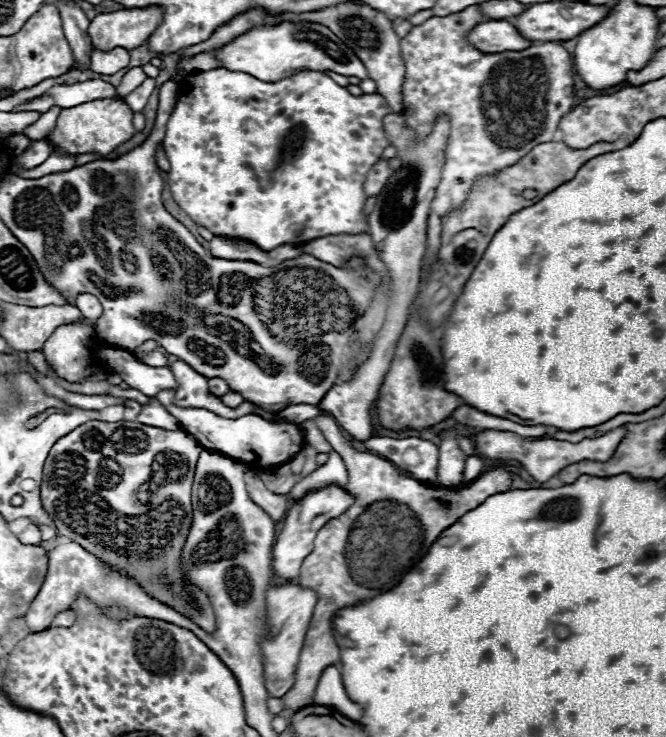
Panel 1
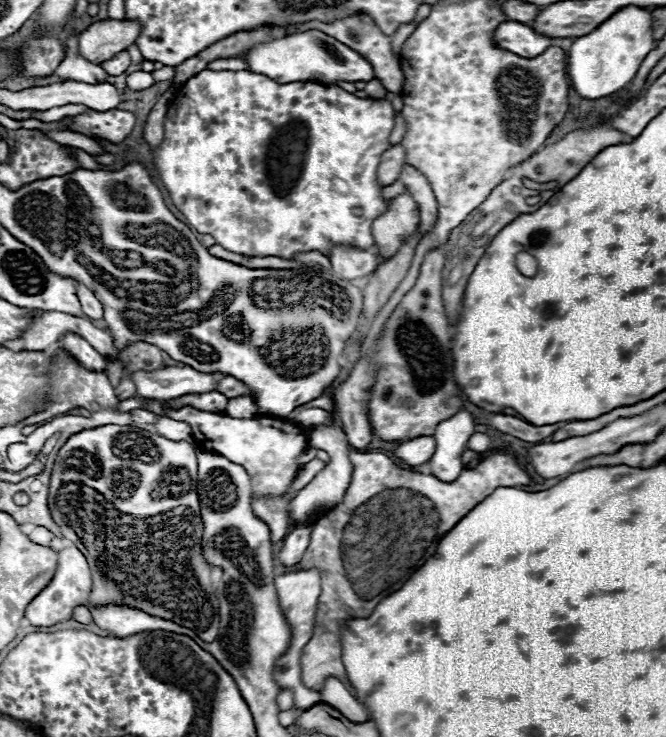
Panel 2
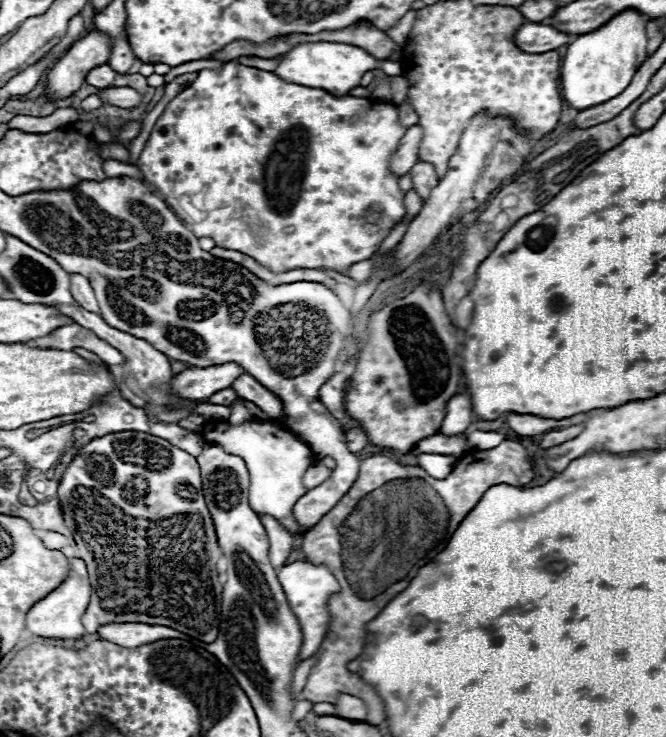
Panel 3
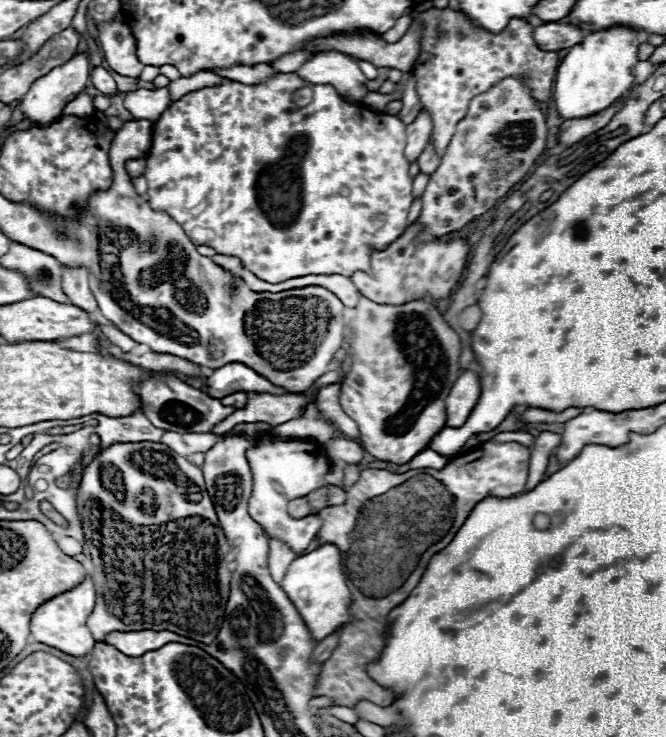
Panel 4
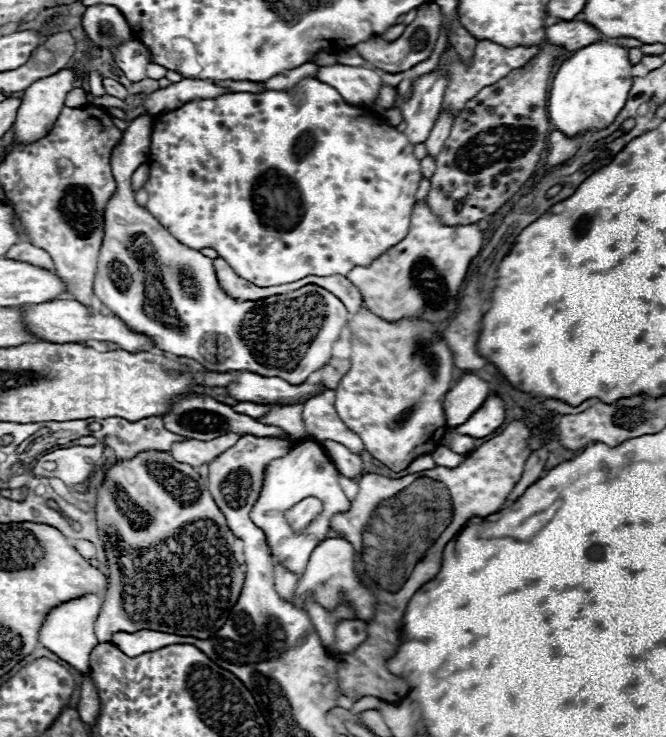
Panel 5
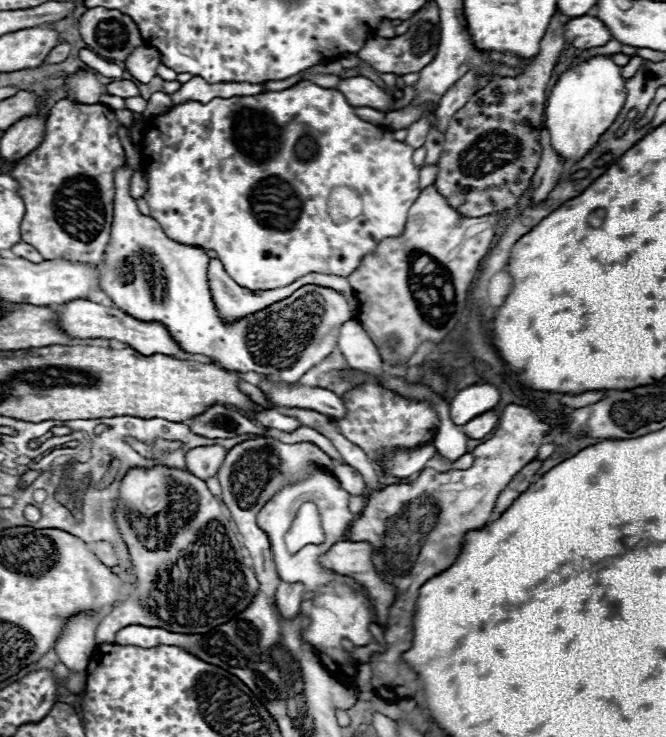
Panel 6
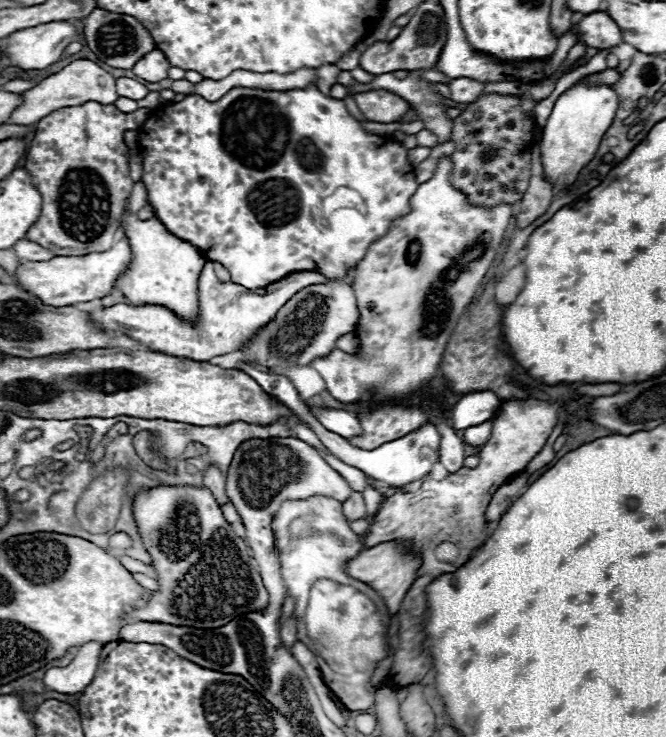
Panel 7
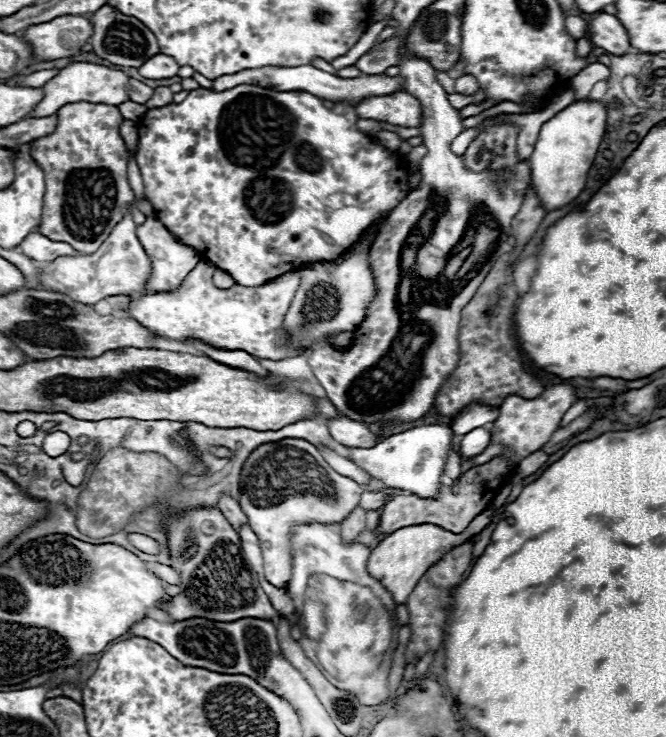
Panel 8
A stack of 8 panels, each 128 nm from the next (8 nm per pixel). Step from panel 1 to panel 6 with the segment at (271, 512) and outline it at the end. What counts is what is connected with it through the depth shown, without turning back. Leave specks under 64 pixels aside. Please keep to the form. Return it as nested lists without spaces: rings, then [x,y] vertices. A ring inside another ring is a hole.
[[[280,584],[276,590],[276,604],[284,620],[294,620],[300,614],[302,584]]]

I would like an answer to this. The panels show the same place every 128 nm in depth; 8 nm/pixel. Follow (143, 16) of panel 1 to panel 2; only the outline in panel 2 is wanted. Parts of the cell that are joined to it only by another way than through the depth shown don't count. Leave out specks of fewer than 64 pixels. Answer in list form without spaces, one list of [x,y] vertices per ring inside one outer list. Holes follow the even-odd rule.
[[[100,20],[78,36],[78,54],[84,60],[102,64],[126,50],[138,38],[140,24],[132,20]]]

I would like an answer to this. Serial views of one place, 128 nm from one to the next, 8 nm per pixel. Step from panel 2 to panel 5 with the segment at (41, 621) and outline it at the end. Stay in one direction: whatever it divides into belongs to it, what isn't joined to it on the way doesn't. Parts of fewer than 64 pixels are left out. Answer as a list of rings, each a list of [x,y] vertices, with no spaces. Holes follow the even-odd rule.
[[[82,596],[70,602],[64,602],[50,610],[46,616],[42,630],[40,630],[40,644],[52,650],[58,658],[80,670],[82,674],[88,672],[88,658],[92,648],[96,646],[96,636],[94,636],[94,620],[98,618],[100,612],[100,596]]]

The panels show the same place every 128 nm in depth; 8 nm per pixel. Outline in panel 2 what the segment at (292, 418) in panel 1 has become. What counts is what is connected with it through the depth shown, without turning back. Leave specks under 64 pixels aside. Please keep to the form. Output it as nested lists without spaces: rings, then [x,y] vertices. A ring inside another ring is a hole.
[[[326,390],[320,398],[316,398],[314,402],[310,402],[308,406],[310,406],[310,408],[322,408],[322,410],[326,410],[326,412],[334,412],[334,398],[332,398],[332,392]]]

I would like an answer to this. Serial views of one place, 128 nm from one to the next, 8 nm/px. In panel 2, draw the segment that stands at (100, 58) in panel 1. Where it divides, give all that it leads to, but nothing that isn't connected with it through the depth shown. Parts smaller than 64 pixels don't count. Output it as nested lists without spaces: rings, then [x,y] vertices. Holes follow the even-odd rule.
[[[122,50],[122,52],[118,52],[113,58],[110,58],[110,60],[102,62],[102,68],[104,68],[108,74],[112,74],[112,76],[122,74],[130,65],[131,58],[126,50]]]

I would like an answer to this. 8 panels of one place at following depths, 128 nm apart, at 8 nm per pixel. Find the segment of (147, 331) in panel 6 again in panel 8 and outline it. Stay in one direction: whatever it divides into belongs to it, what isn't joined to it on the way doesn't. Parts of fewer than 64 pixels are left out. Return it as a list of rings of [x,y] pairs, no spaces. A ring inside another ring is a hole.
[[[200,262],[174,292],[146,294],[132,302],[126,312],[156,336],[168,336],[180,342],[186,338],[198,338],[216,348],[244,350],[266,360],[296,358],[308,352],[306,348],[294,348],[290,344],[290,336],[286,336],[284,330],[286,312],[300,284],[300,276],[296,272],[288,272],[268,284],[254,288],[236,284],[228,290],[220,290],[212,284],[214,270],[214,264]]]

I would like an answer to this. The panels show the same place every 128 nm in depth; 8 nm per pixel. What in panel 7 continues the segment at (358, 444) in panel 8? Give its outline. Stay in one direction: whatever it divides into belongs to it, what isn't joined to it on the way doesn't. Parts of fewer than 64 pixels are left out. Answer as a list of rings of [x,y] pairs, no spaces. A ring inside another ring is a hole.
[[[312,408],[314,416],[322,422],[322,426],[346,440],[358,436],[358,432],[362,432],[360,420],[356,416],[352,416],[346,410],[330,410],[330,408]]]

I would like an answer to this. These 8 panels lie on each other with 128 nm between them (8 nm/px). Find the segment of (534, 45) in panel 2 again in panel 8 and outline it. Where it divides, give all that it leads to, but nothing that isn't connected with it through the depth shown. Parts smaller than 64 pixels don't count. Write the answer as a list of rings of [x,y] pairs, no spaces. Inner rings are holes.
[[[600,14],[588,24],[588,38],[594,46],[604,48],[614,56],[622,56],[630,48],[630,36],[614,14]]]

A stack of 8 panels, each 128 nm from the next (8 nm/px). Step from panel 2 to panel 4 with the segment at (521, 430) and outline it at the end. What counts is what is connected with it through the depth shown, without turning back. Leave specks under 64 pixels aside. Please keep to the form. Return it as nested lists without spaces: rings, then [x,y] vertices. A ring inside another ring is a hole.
[[[528,408],[522,416],[526,424],[536,424],[536,422],[566,422],[570,418],[576,418],[578,414],[586,412],[584,408],[566,408],[562,412],[546,410],[546,408]]]

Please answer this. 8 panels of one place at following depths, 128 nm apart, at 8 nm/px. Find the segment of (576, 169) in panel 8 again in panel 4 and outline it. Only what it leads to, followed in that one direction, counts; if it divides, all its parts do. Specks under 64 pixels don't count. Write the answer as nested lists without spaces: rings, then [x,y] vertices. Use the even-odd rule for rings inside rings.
[[[610,28],[588,34],[576,44],[558,66],[552,102],[564,120],[594,116],[618,102],[634,84],[634,66],[638,64],[640,34],[630,28]]]

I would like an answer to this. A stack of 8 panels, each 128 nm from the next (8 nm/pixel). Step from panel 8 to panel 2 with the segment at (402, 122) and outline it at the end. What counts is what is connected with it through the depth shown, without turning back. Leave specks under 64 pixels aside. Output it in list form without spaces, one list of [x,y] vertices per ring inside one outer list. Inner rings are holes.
[[[318,30],[298,32],[280,40],[258,44],[250,52],[244,52],[242,58],[250,64],[252,72],[266,74],[268,78],[280,84],[306,82],[306,80],[318,84],[338,84],[338,82],[358,82],[374,78],[374,68],[362,54],[354,52],[352,48],[340,44],[332,36],[326,36]]]

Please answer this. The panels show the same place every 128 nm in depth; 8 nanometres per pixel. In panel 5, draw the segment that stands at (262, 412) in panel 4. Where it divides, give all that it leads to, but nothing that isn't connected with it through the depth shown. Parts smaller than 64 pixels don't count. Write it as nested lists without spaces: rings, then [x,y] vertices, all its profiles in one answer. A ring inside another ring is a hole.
[[[272,404],[272,410],[268,412],[268,416],[264,416],[258,422],[280,426],[294,440],[300,440],[300,438],[306,436],[306,430],[304,430],[304,424],[302,424],[302,404],[294,404],[294,406]]]

